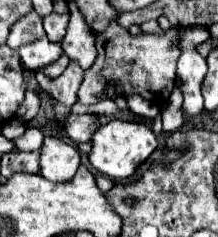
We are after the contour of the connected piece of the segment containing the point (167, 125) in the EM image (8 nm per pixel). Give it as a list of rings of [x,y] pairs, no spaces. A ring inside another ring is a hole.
[[[176,84],[168,104],[162,110],[162,122],[164,122],[164,132],[174,132],[176,128],[180,128],[184,124],[184,114],[182,114],[182,90],[178,90],[180,86]]]

